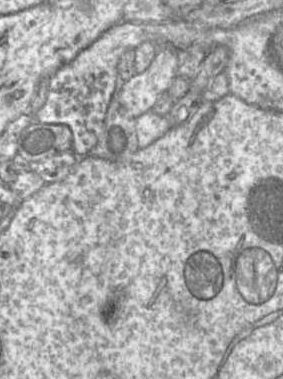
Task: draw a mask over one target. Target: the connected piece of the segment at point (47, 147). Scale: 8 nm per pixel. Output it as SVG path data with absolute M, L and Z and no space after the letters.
M33 120L33 122L22 131L18 139L17 153L30 163L30 170L32 170L34 163L71 151L72 138L73 134L71 129L65 124L46 124Z

